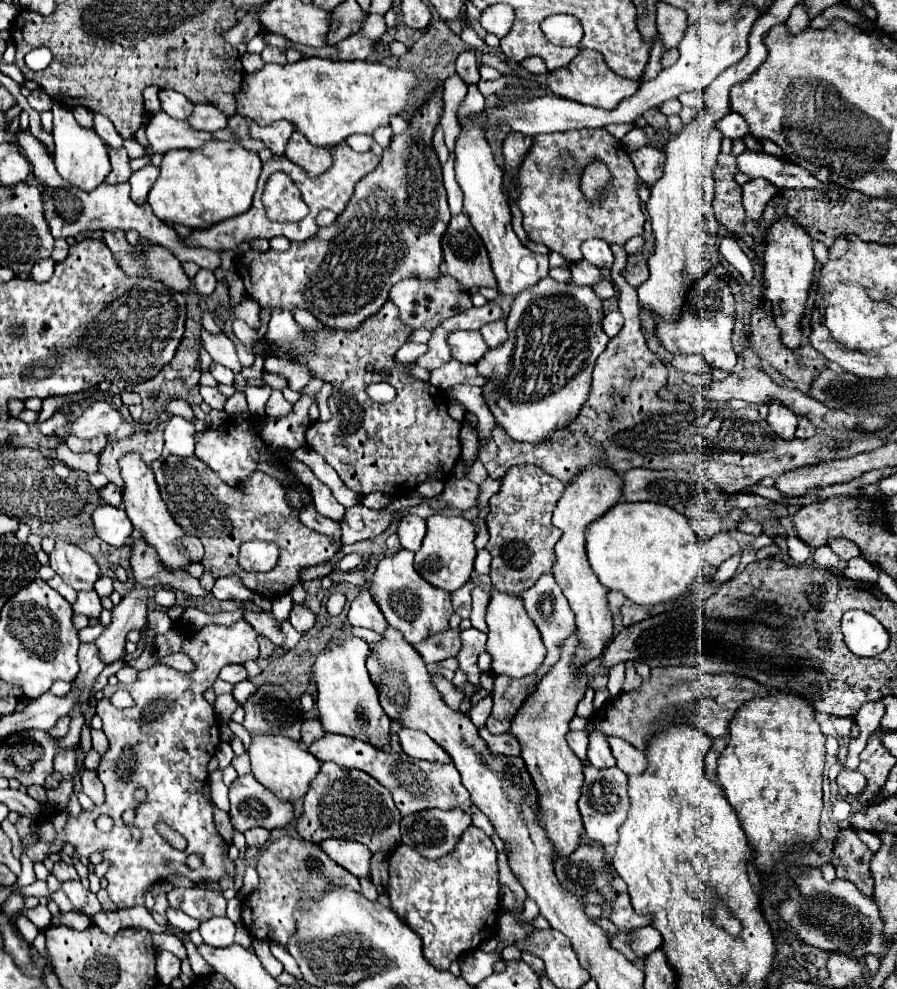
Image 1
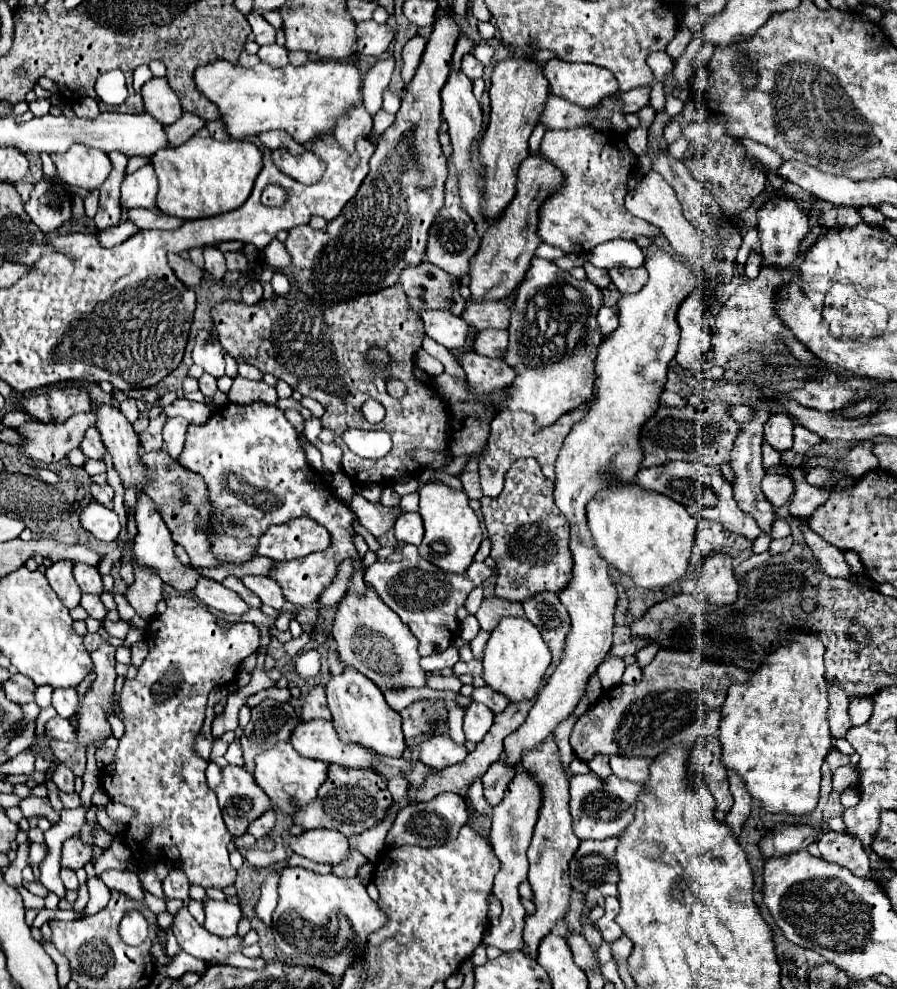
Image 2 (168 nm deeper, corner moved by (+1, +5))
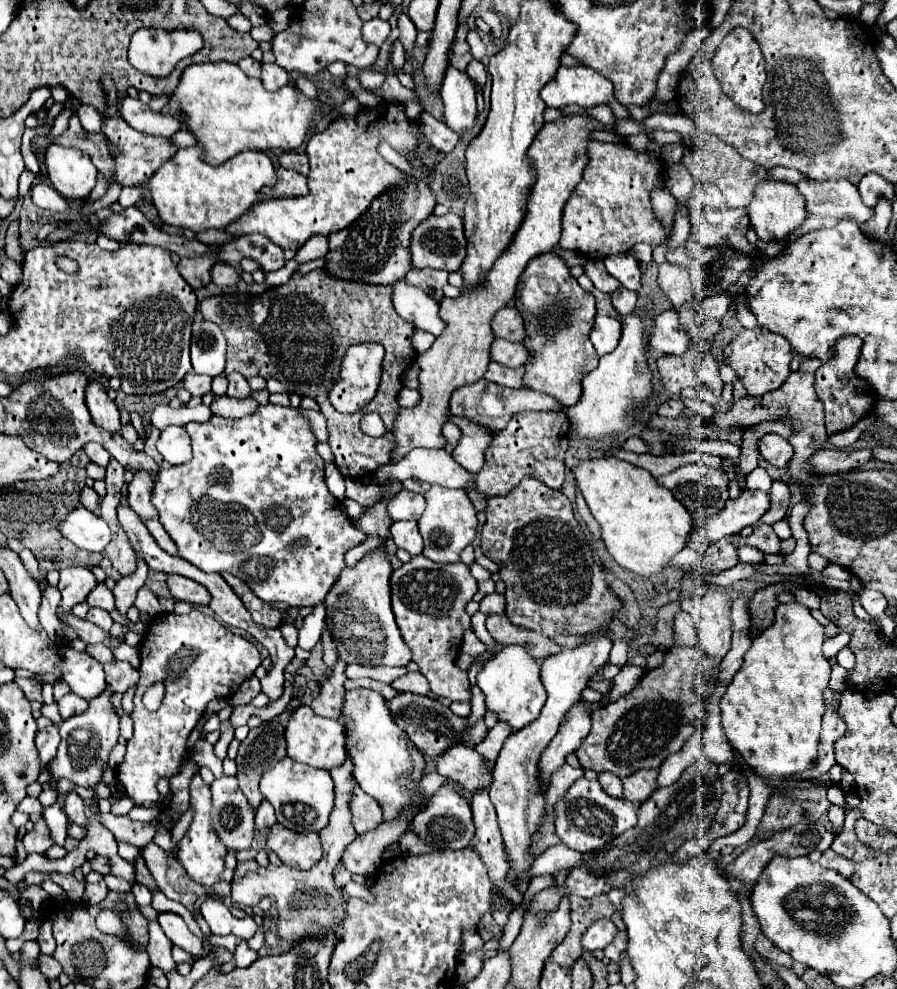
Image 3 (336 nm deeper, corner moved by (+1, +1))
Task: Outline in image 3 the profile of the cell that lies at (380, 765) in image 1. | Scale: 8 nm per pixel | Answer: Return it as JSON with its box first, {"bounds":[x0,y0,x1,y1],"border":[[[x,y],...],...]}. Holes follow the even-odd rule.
{"bounds":[285,704,345,770],"border":[[[307,704],[299,706],[291,714],[289,724],[285,726],[285,742],[287,742],[287,756],[293,758],[295,762],[301,762],[313,768],[323,768],[323,770],[331,770],[333,766],[339,766],[345,762],[343,724],[337,720],[317,716]]]}

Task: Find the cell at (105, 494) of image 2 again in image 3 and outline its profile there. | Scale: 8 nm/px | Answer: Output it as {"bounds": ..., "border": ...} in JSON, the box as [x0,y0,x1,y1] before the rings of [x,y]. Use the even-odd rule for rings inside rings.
{"bounds":[79,486,99,512],"border":[[[87,486],[79,492],[79,502],[81,502],[87,510],[91,510],[91,512],[95,512],[95,510],[99,508],[99,496],[97,496],[97,492],[95,492],[93,488],[87,488]]]}

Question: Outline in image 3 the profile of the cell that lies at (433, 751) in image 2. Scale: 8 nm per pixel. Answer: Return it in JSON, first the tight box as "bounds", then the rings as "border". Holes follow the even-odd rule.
{"bounds":[437,744,493,798],"border":[[[457,744],[439,756],[437,772],[445,778],[453,778],[459,786],[465,786],[465,790],[469,790],[469,798],[477,790],[487,790],[493,782],[493,768],[485,766],[485,758],[465,744]]]}

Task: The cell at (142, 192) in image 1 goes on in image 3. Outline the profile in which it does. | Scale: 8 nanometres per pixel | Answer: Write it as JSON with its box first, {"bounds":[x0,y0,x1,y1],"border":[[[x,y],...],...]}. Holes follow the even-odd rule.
{"bounds":[119,186,143,208],"border":[[[127,186],[121,190],[121,196],[119,196],[119,204],[123,208],[129,208],[129,206],[135,206],[137,200],[143,198],[143,192],[141,192],[141,186]]]}

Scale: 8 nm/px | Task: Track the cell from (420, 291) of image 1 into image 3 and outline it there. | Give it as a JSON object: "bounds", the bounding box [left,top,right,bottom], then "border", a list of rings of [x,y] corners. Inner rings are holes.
{"bounds":[405,268,449,302],"border":[[[411,268],[409,274],[405,276],[405,280],[409,284],[415,284],[415,286],[427,290],[433,296],[433,300],[441,302],[443,300],[441,288],[447,284],[447,274],[449,274],[447,270],[431,270],[431,268],[419,270],[419,268]]]}

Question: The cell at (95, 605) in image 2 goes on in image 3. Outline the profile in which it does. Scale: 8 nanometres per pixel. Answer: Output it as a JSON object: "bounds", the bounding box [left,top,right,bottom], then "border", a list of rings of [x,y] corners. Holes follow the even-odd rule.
{"bounds":[87,608,113,632],"border":[[[89,608],[87,620],[93,622],[95,626],[99,626],[99,628],[105,630],[105,632],[109,632],[111,626],[113,626],[113,620],[111,620],[109,612],[105,612],[105,610],[101,610],[101,608]]]}

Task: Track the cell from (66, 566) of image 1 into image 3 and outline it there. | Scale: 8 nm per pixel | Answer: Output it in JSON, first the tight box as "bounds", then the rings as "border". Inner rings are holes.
{"bounds":[87,584,117,612],"border":[[[99,584],[87,598],[89,606],[95,606],[95,608],[101,608],[101,610],[107,610],[107,612],[113,612],[117,606],[115,606],[115,596],[113,592],[105,586],[105,584]]]}

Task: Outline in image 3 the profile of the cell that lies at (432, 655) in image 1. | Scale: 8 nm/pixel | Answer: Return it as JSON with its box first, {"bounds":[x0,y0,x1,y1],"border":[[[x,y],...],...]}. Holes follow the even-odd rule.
{"bounds":[461,632,485,658],"border":[[[467,632],[467,634],[463,636],[461,652],[465,652],[465,654],[469,654],[469,656],[477,658],[477,656],[481,656],[481,654],[485,652],[485,644],[483,644],[483,642],[473,634],[473,632]]]}

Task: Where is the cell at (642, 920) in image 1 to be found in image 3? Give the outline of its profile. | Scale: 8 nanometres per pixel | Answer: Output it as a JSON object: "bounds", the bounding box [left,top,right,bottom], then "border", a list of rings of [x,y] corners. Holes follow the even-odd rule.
{"bounds":[581,920,617,952],"border":[[[597,920],[595,924],[591,924],[585,930],[585,934],[581,938],[581,946],[589,952],[603,950],[615,938],[615,932],[617,932],[617,928],[613,926],[611,920]]]}

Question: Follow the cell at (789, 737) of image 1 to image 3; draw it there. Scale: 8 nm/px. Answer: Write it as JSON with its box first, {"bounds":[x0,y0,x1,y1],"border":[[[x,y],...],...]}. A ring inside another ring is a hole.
{"bounds":[721,602,831,784],"border":[[[799,602],[779,604],[775,608],[775,622],[753,638],[753,644],[745,652],[739,672],[733,676],[733,682],[721,698],[721,716],[727,740],[737,752],[741,752],[745,762],[755,768],[755,772],[767,782],[781,784],[785,782],[785,776],[815,766],[813,760],[819,748],[821,718],[825,714],[823,690],[827,688],[831,674],[831,666],[821,652],[823,642],[823,626],[811,616],[809,608]]]}

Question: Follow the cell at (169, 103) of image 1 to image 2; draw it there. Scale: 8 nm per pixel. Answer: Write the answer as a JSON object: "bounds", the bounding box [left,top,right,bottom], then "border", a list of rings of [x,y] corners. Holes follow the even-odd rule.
{"bounds":[141,78,183,124],"border":[[[151,78],[149,82],[145,82],[141,94],[145,110],[151,116],[155,116],[161,124],[173,124],[183,114],[181,102],[177,94],[173,94],[165,78]]]}

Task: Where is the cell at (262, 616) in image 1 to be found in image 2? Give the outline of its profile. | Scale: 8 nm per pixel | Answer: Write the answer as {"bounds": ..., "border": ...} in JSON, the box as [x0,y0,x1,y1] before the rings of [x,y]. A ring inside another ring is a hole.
{"bounds":[193,578,249,616],"border":[[[199,578],[197,580],[197,586],[193,590],[197,594],[199,600],[203,600],[209,608],[217,610],[217,612],[223,612],[223,614],[235,614],[235,616],[243,616],[249,608],[249,604],[243,602],[243,598],[233,592],[233,590],[227,590],[225,586],[221,586],[219,582],[215,580],[209,580],[209,578]]]}

